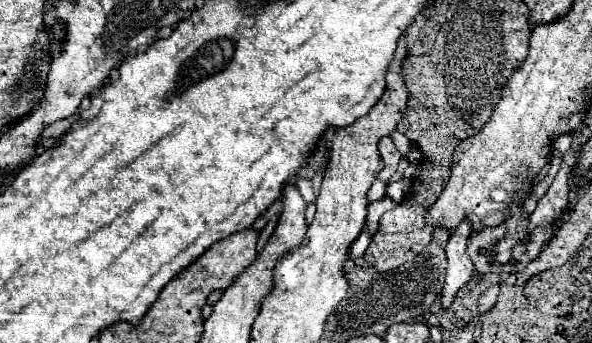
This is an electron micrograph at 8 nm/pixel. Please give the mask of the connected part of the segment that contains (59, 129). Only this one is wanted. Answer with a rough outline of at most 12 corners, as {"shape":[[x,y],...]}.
{"shape":[[74,115],[70,119],[52,123],[44,131],[46,137],[62,137],[70,129],[76,119]]}

